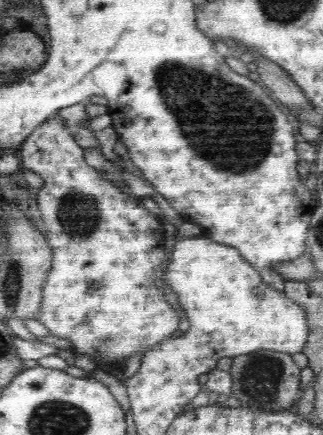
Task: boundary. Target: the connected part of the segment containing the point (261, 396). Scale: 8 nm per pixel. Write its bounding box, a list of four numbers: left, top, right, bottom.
[230,351,302,411]

